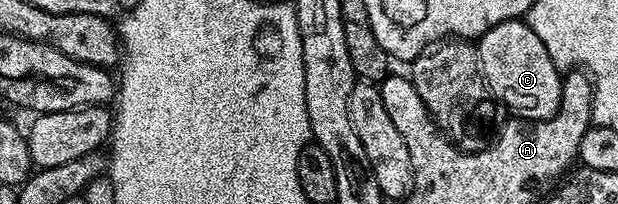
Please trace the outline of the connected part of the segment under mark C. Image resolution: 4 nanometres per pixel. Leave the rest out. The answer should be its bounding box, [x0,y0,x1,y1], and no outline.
[476,19,562,122]

